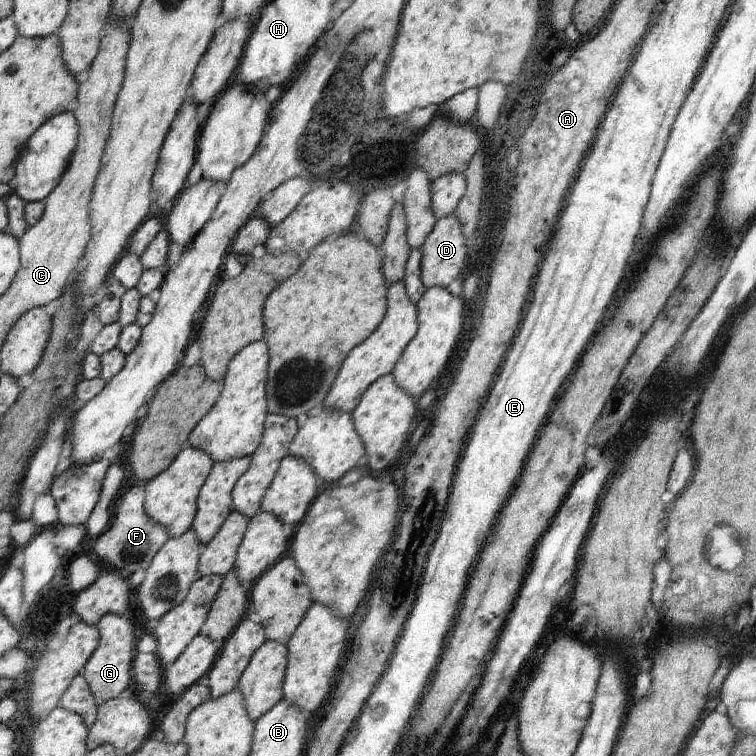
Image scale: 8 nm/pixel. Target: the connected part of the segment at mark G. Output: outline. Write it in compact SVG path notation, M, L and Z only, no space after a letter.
M105 615L96 627L100 630L100 646L97 647L95 654L89 659L84 668L83 676L88 680L92 693L96 698L96 703L101 706L109 700L116 699L123 690L129 688L131 684L131 662L133 662L133 650L135 650L135 626L119 618L119 615Z

